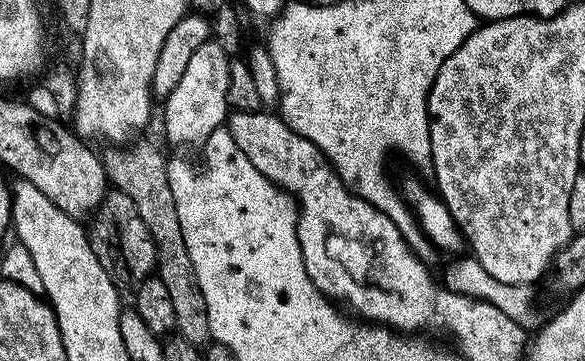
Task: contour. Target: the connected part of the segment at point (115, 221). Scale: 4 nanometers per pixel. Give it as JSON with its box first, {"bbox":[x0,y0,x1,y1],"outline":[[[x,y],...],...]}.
{"bbox":[88,190,158,286],"outline":[[[117,190],[107,191],[90,222],[88,235],[92,250],[96,258],[100,258],[100,266],[104,266],[104,270],[108,270],[108,274],[113,276],[119,285],[137,286],[155,275],[158,266],[156,246],[152,242],[148,226],[144,226],[144,218],[140,218],[140,210],[136,210],[136,202],[132,202],[128,194]]]}

